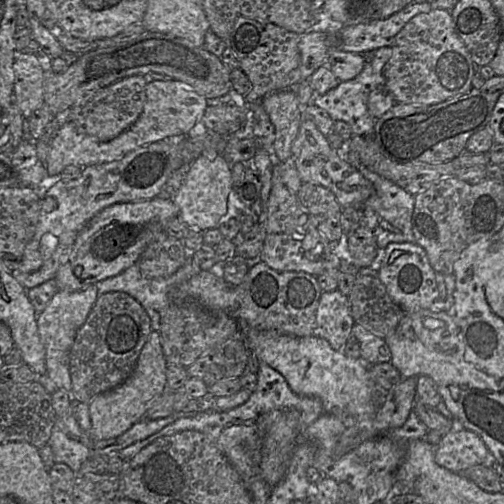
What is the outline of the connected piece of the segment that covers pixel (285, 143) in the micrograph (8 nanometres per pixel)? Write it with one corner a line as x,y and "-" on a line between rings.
294,88
266,94
260,104
275,128
273,152
283,163
292,156
292,145
304,119
304,106
300,104

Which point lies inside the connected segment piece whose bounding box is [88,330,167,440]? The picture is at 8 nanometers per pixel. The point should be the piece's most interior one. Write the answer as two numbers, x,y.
112,413

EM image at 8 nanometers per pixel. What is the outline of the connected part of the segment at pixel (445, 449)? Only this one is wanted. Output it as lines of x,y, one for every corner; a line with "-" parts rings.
466,428
452,429
435,446
437,464
455,473
482,465
490,458
490,452
482,438

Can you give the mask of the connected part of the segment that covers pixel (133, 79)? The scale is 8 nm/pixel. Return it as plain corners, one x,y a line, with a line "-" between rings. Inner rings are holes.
132,75
122,78
85,97
70,109
69,120
85,134
106,142
114,139
128,129
141,115
146,101
146,85
144,75

